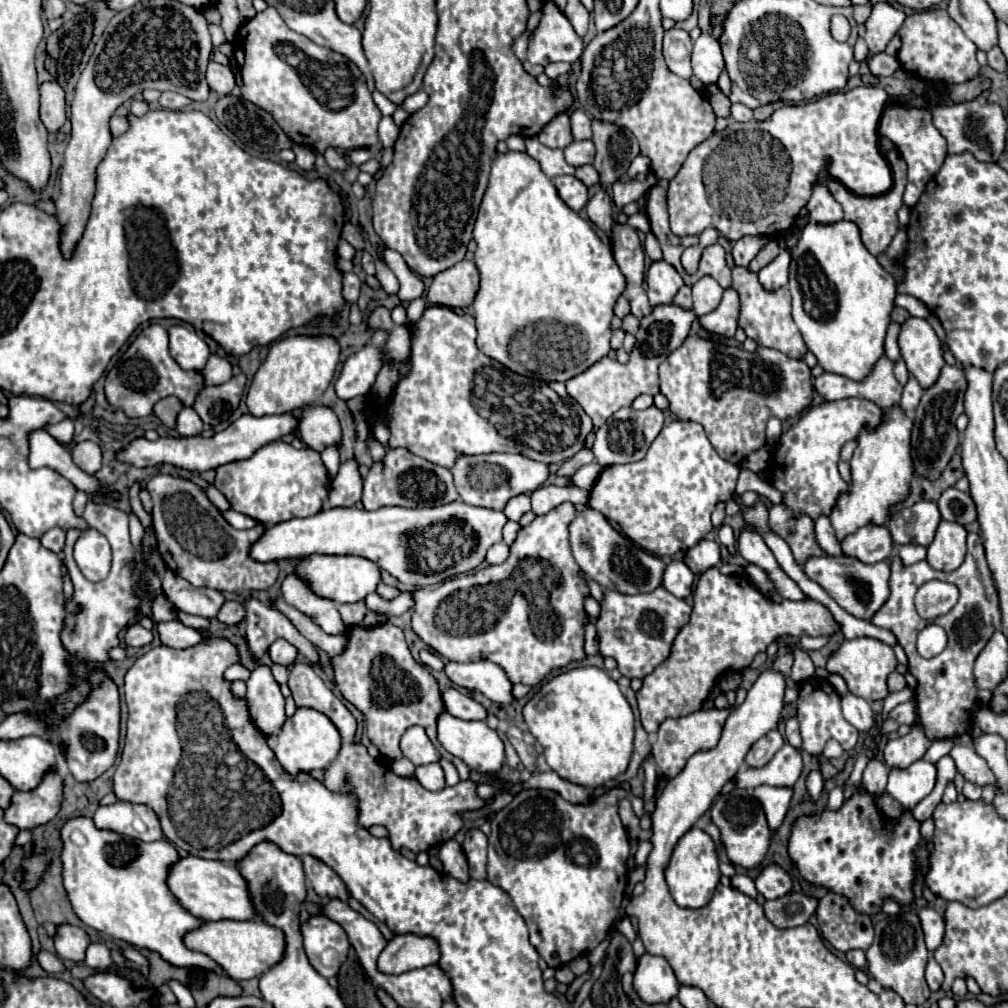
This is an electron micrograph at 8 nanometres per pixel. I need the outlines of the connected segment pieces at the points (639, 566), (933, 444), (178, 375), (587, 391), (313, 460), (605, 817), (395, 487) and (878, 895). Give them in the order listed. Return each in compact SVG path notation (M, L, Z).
M589 503L585 509L577 511L575 519L569 525L569 543L575 561L579 567L601 587L615 589L619 593L649 593L661 585L661 575L665 569L665 561L639 549L633 541L625 539L615 527L611 527L609 519L593 509Z
M945 365L935 385L925 389L915 413L913 435L911 435L911 459L913 459L915 477L929 477L931 481L935 481L937 477L941 477L941 473L947 469L949 461L953 459L953 453L959 447L959 433L953 423L963 413L965 389L967 389L967 381L959 365L955 367Z
M159 323L145 327L123 353L121 361L123 363L117 363L105 377L105 395L111 405L123 409L129 417L151 415L153 405L169 395L179 395L181 403L191 407L203 389L203 375L199 371L185 371L173 361L167 347L167 331Z
M675 303L655 305L649 315L641 317L641 325L635 333L635 345L629 353L629 361L619 363L617 359L611 357L599 359L587 371L565 383L567 393L583 407L583 411L591 417L591 421L597 427L601 427L617 409L629 407L637 395L641 393L657 395L659 393L657 367L669 357L669 353L673 353L673 349L679 349L683 345L695 317L697 315L693 309L683 309Z
M273 441L263 445L245 461L233 461L217 467L213 483L239 513L245 513L259 523L277 525L293 517L309 517L321 511L327 499L327 469L315 449L295 449L291 443Z
M613 787L589 803L575 805L555 791L527 789L517 793L513 801L491 819L487 879L509 893L529 927L529 941L549 967L561 967L561 963L589 955L617 919L627 885L629 857L629 835L619 819L617 803L627 797L629 793L623 787Z
M389 449L383 463L373 463L369 475L363 485L363 505L367 511L381 509L381 507L435 507L453 503L459 499L459 493L453 485L453 477L449 469L433 465L407 449Z
M855 791L839 811L825 811L819 817L801 817L789 839L789 855L807 881L849 897L857 911L873 915L881 911L885 897L897 903L913 901L913 849L917 845L919 823L909 809L901 807L887 793L877 797Z

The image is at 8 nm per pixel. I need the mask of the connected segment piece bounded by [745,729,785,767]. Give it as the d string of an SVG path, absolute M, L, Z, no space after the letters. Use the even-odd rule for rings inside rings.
M773 729L767 735L763 735L759 741L755 741L755 745L749 749L745 761L749 767L765 767L783 745L785 745L783 735L777 729Z

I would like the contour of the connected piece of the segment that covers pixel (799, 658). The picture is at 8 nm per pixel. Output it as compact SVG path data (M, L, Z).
M795 649L795 663L793 663L793 669L791 669L791 677L795 681L805 681L805 679L811 679L815 675L815 665L811 661L811 657L807 655L807 651L801 651L801 649Z

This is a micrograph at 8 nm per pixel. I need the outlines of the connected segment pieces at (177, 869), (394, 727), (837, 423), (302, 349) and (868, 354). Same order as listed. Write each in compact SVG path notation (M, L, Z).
M179 857L167 873L167 885L177 903L193 913L199 919L207 921L219 921L219 919L255 919L255 909L247 893L247 883L239 875L237 867L223 861L207 861L201 857Z
M381 623L375 627L347 627L345 633L345 651L331 657L335 683L341 695L365 715L367 737L379 749L379 753L393 761L401 759L401 735L411 725L423 725L439 753L453 761L459 777L469 779L469 767L461 759L447 753L437 739L437 717L445 711L445 703L441 701L441 687L437 679L413 659L403 631L391 623Z
M839 399L839 401L825 401L821 405L811 405L795 425L791 425L787 431L783 431L779 439L779 447L775 451L775 473L771 477L771 485L783 495L783 505L793 513L793 517L807 515L813 521L817 521L821 515L833 513L833 505L837 505L837 499L841 493L849 491L849 485L839 477L839 451L841 447L855 439L865 423L875 427L881 421L881 409L865 399Z
M295 335L275 341L269 349L267 361L261 363L247 393L247 407L251 415L255 417L279 415L315 403L329 387L335 375L335 367L339 363L339 355L341 345L333 335L319 335L319 337Z
M835 221L829 225L807 223L789 265L789 289L793 297L793 319L807 343L807 349L817 357L819 365L853 381L861 381L883 355L883 339L889 325L889 313L895 307L895 279L883 269L879 259L865 249L861 231L853 221Z

